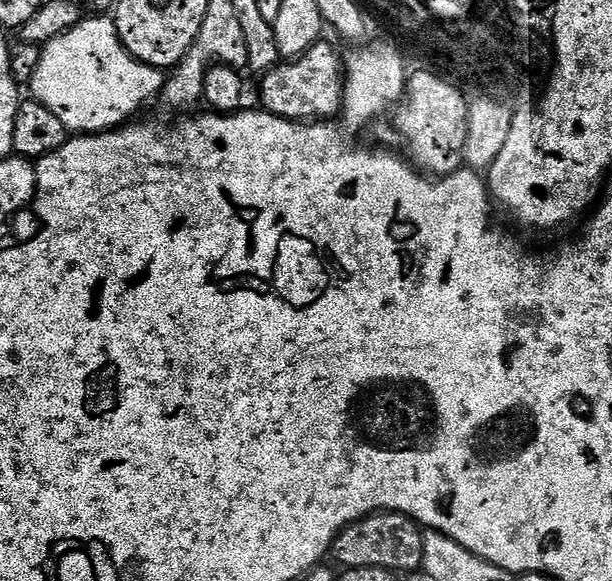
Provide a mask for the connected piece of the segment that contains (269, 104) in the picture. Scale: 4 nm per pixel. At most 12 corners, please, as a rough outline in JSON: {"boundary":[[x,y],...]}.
{"boundary":[[322,38],[261,80],[264,111],[340,113],[343,56]]}

